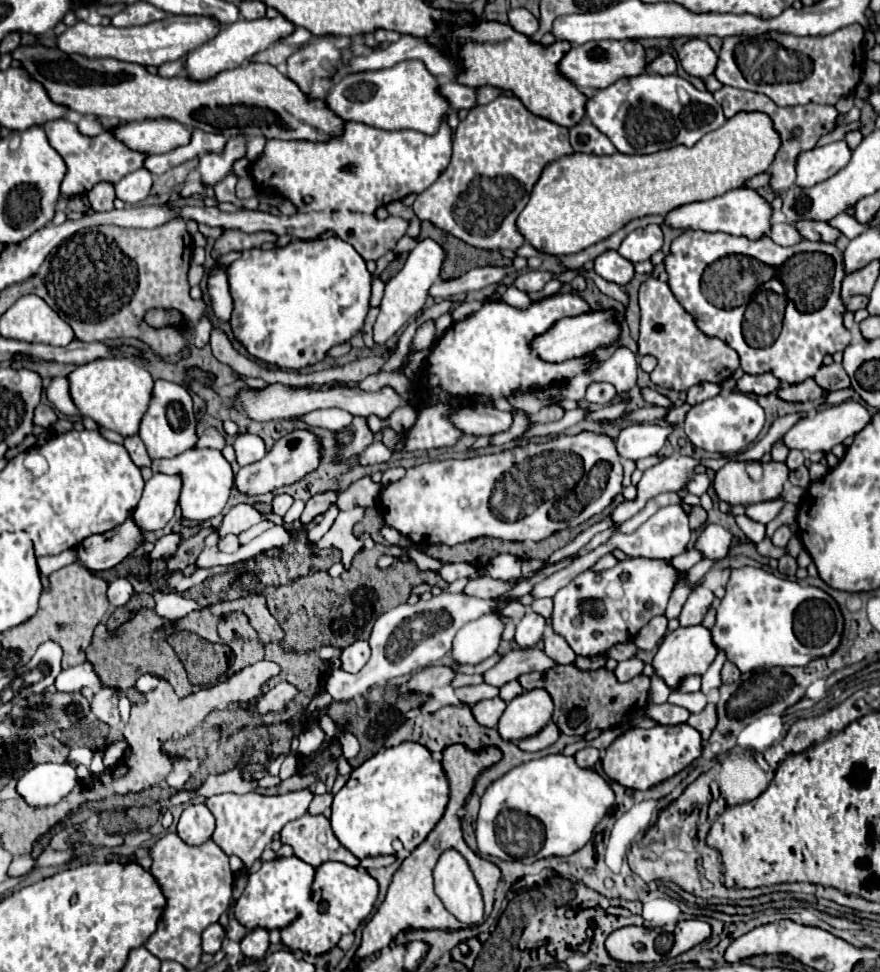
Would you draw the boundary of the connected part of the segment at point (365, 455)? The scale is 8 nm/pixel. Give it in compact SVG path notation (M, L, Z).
M382 430L374 434L374 442L356 456L358 466L370 466L370 464L380 464L388 462L392 458L392 450L382 442Z

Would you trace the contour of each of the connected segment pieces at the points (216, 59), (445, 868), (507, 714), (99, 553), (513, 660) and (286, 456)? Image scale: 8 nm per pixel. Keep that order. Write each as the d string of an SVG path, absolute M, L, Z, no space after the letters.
M276 16L276 18L258 18L258 20L238 20L238 24L226 26L216 38L208 40L200 48L192 50L190 56L186 58L186 72L192 80L208 80L214 78L222 70L230 70L240 66L244 60L250 60L254 54L266 50L268 46L284 40L296 30L296 24L292 24L286 16Z
M450 848L444 850L434 868L434 886L446 910L464 924L484 922L484 902L464 856Z
M528 690L522 696L516 696L504 710L498 732L502 740L516 742L528 736L538 734L552 718L552 700L548 692Z
M130 518L126 520L126 524L114 528L114 532L106 532L106 536L90 536L90 540L84 540L76 548L76 552L84 568L108 570L120 564L140 544L142 544L142 532L134 528L134 522Z
M526 648L526 650L512 650L506 654L494 668L484 672L484 682L490 686L504 686L510 680L516 680L518 676L532 672L532 670L546 670L552 666L552 660L538 648Z
M292 430L290 434L282 436L274 448L258 462L248 464L238 470L236 488L244 494L264 494L284 484L300 482L308 472L312 472L320 464L320 444L318 438L308 430Z

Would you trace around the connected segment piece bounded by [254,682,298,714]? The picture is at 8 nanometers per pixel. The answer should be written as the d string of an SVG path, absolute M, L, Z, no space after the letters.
M280 682L280 684L276 684L270 692L266 692L266 696L262 696L262 698L256 702L254 710L256 710L258 714L284 712L284 710L286 710L286 704L288 704L296 694L298 694L298 690L296 690L292 684Z

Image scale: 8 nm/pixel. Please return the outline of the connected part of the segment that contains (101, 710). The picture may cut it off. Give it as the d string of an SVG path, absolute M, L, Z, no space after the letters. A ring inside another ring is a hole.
M104 688L94 696L92 702L92 713L98 716L98 720L107 723L111 727L120 726L120 710L116 704L114 690Z

